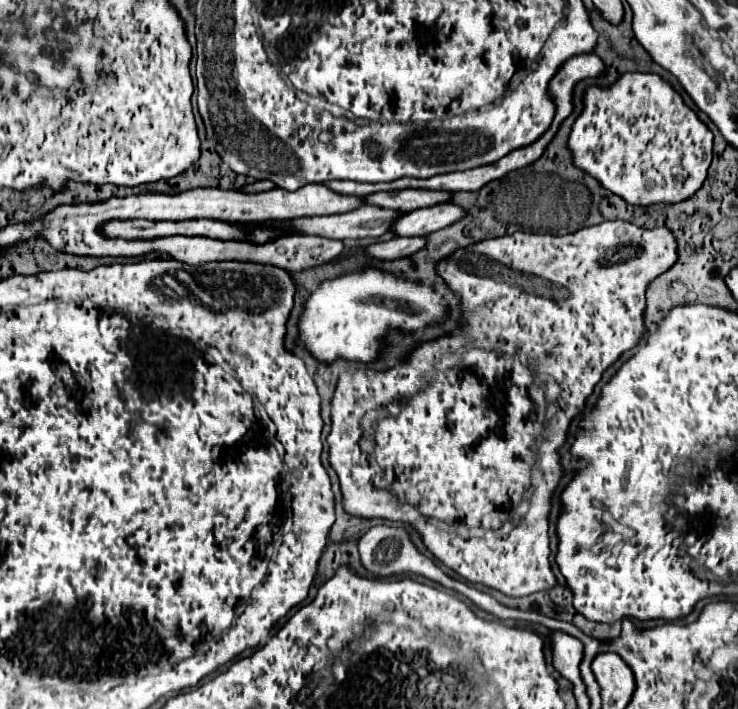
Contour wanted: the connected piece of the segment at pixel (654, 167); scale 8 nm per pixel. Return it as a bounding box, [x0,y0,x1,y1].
[568,73,712,205]

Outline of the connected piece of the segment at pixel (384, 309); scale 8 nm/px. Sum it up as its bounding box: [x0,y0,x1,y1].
[298,269,446,363]

